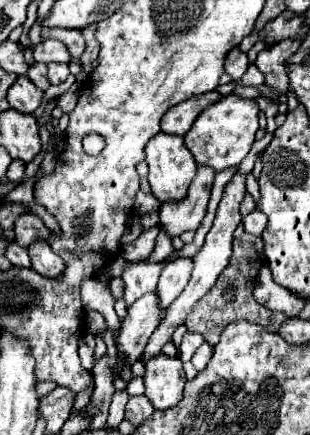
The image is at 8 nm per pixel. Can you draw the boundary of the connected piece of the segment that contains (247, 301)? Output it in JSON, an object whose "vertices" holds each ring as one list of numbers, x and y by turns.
{"vertices":[[243,234,241,238,233,240,233,256,229,260,229,266,219,274,215,286,197,302,197,308,191,310,191,314,185,320,187,330,199,332,205,342,215,346,219,342,219,334,231,320,249,320,259,326,263,326,269,332,277,332,279,326,287,320,281,312,271,312,269,308,263,308,257,304,253,298,251,288,255,286,255,276,259,274,259,268,265,264,265,254,263,254,263,240,259,236]]}

